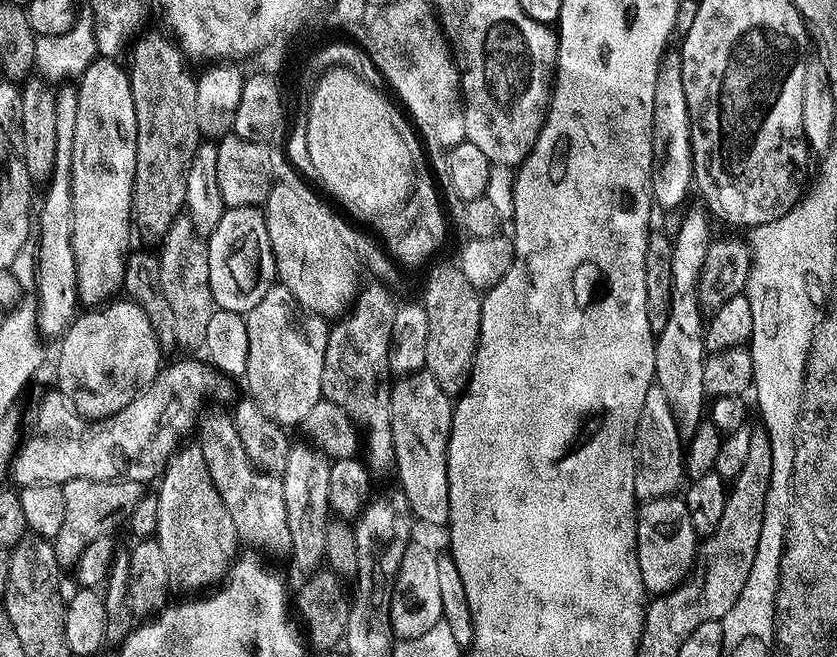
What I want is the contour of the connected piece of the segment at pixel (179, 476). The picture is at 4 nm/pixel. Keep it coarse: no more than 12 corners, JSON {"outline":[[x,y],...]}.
{"outline":[[167,468],[156,536],[169,577],[211,589],[237,555],[207,468]]}

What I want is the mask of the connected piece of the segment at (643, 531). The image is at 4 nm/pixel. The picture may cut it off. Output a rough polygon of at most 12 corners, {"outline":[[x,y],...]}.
{"outline":[[646,500],[636,514],[645,593],[688,579],[698,537],[687,503]]}

